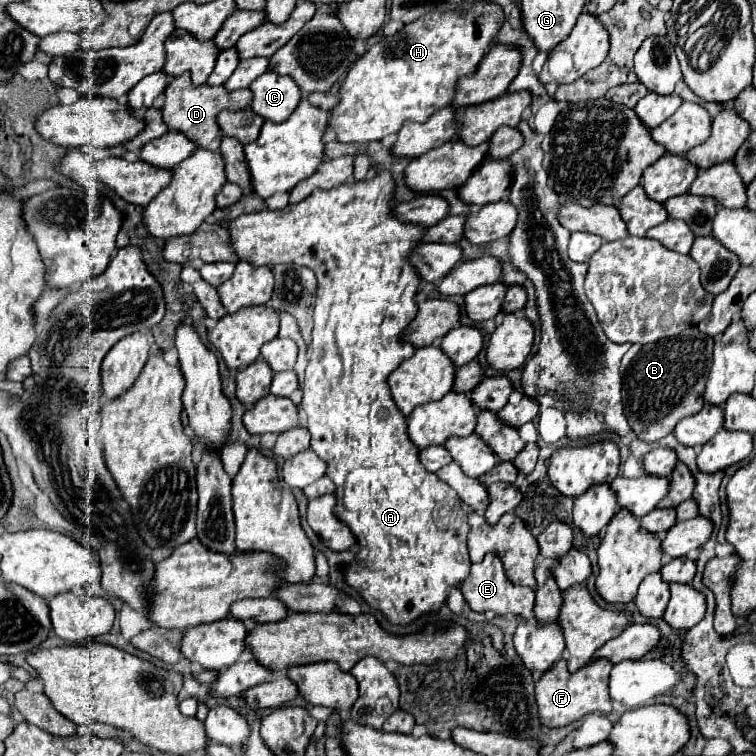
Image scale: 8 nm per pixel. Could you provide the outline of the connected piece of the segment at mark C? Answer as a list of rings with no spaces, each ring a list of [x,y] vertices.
[[[265,72],[249,88],[253,92],[251,110],[271,122],[285,122],[301,102],[295,80],[275,72]]]

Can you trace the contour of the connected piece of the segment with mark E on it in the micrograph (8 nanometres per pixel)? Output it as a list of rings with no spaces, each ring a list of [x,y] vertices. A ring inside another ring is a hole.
[[[487,554],[483,558],[483,562],[473,564],[471,566],[471,576],[465,580],[465,584],[461,586],[461,592],[469,604],[471,610],[475,612],[495,612],[497,616],[505,616],[505,614],[515,614],[521,616],[525,620],[533,620],[533,604],[535,604],[535,592],[531,588],[523,588],[523,586],[515,586],[513,582],[509,582],[509,578],[505,576],[503,564],[495,554]]]

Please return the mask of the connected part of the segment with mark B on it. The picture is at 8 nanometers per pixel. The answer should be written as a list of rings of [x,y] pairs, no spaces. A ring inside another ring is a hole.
[[[687,328],[679,336],[659,340],[655,344],[645,344],[631,366],[623,376],[623,408],[629,420],[631,430],[643,442],[659,442],[667,434],[673,432],[679,420],[697,414],[703,408],[703,388],[707,380],[707,372],[711,370],[711,356],[713,356],[713,338],[703,336],[697,328]]]

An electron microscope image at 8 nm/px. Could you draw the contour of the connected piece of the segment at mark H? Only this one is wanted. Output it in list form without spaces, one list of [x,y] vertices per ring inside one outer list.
[[[493,2],[475,4],[475,8],[469,8],[467,12],[429,12],[421,16],[415,24],[409,24],[397,34],[371,46],[349,68],[345,80],[339,86],[339,102],[331,110],[331,120],[329,120],[329,128],[335,130],[337,142],[361,144],[361,142],[383,140],[385,136],[399,132],[405,120],[423,122],[427,120],[427,116],[431,116],[431,112],[449,106],[459,76],[467,76],[477,68],[479,60],[491,48],[495,32],[499,32],[501,22],[503,22],[503,10]]]

